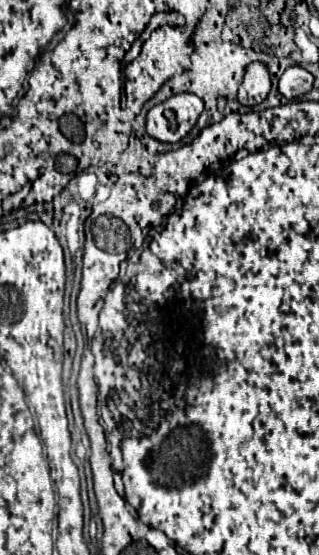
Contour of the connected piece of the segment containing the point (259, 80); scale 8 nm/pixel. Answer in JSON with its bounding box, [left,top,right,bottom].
[238,62,270,106]

